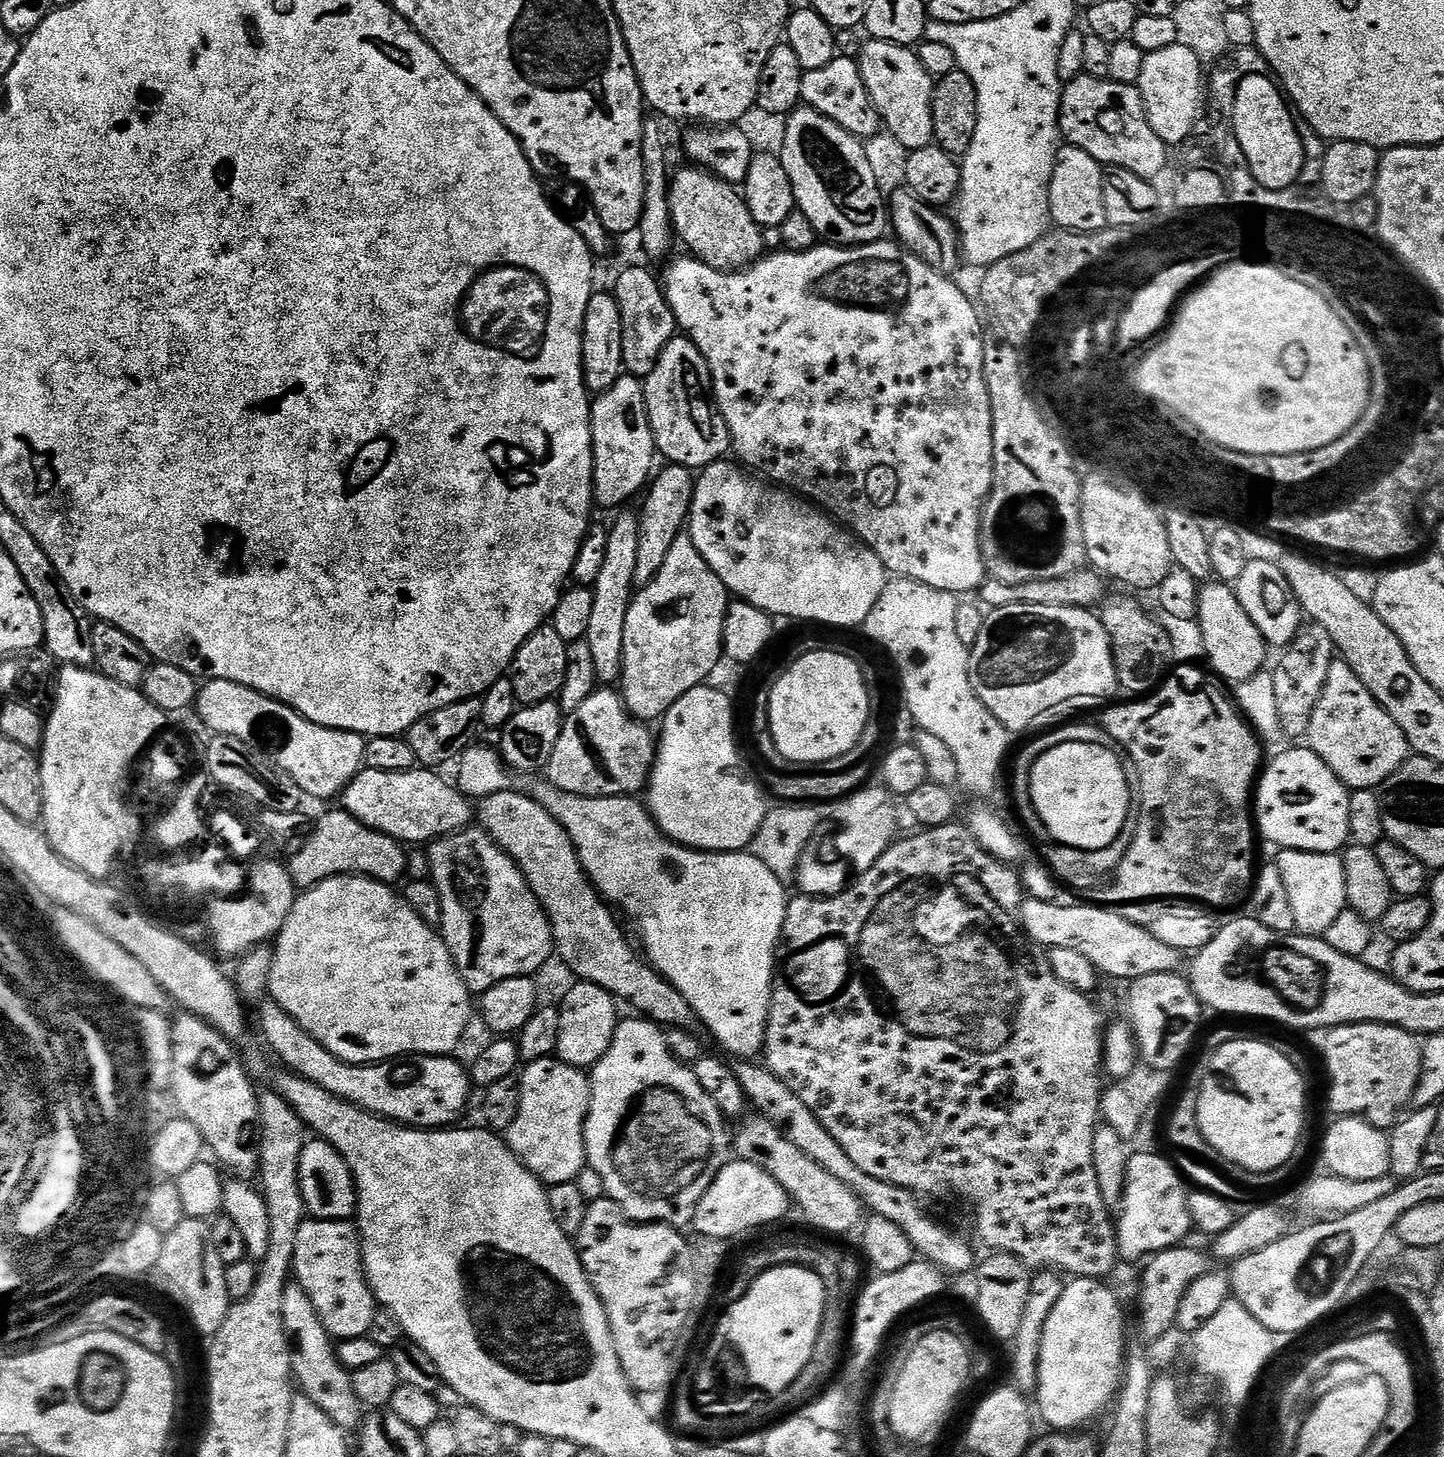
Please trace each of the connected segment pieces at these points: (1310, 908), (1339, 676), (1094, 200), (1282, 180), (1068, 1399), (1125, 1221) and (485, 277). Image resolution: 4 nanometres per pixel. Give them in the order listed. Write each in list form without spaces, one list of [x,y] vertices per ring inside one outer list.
[[[1285,848],[1275,854],[1277,856],[1274,857],[1274,863],[1281,871],[1282,881],[1284,881],[1286,891],[1290,896],[1290,905],[1293,906],[1295,931],[1302,936],[1323,937],[1324,932],[1330,930],[1332,923],[1338,919],[1338,914],[1342,914],[1348,907],[1343,855],[1335,852],[1299,852],[1293,848]]]
[[[1343,658],[1333,659],[1330,674],[1326,674],[1326,686],[1322,698],[1318,698],[1318,706],[1314,706],[1306,744],[1349,790],[1379,789],[1410,756],[1408,739],[1398,722],[1366,690]]]
[[[1075,146],[1061,147],[1048,195],[1050,220],[1057,229],[1069,232],[1097,232],[1109,227],[1104,209],[1104,168],[1086,150]]]
[[[1248,76],[1245,80],[1243,77],[1237,83],[1231,114],[1238,146],[1242,146],[1254,178],[1269,193],[1278,194],[1297,183],[1306,157],[1301,129],[1296,126],[1297,117],[1281,85],[1268,76]]]
[[[1072,1278],[1065,1283],[1062,1290],[1062,1298],[1058,1298],[1058,1306],[1054,1306],[1054,1310],[1050,1312],[1050,1318],[1046,1320],[1046,1330],[1042,1336],[1042,1346],[1040,1347],[1040,1365],[1038,1366],[1038,1374],[1036,1376],[1036,1387],[1034,1395],[1036,1395],[1035,1407],[1038,1409],[1038,1416],[1049,1424],[1049,1429],[1058,1432],[1067,1432],[1069,1430],[1080,1430],[1083,1424],[1088,1424],[1104,1407],[1111,1405],[1117,1399],[1118,1393],[1124,1383],[1126,1375],[1126,1352],[1124,1356],[1124,1308],[1120,1305],[1120,1300],[1107,1288],[1107,1283],[1098,1280],[1081,1280]]]
[[[1136,1151],[1129,1155],[1124,1200],[1120,1203],[1115,1221],[1116,1245],[1121,1261],[1143,1261],[1155,1253],[1183,1245],[1187,1241],[1184,1239],[1193,1235],[1188,1192],[1184,1184],[1185,1177],[1167,1155]]]
[[[501,266],[489,268],[472,283],[472,289],[464,297],[462,305],[462,327],[479,344],[489,344],[491,348],[503,348],[505,352],[527,353],[527,348],[535,349],[543,341],[548,325],[548,291],[541,280],[524,268]]]

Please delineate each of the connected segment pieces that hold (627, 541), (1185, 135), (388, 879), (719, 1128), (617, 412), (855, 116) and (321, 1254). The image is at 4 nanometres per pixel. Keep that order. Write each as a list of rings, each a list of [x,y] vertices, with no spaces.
[[[621,511],[616,521],[611,521],[606,542],[606,562],[602,565],[602,574],[598,574],[598,582],[592,588],[594,594],[594,611],[590,614],[590,630],[586,637],[588,645],[594,653],[596,679],[601,685],[612,686],[619,681],[620,672],[624,669],[624,639],[626,638],[626,614],[632,605],[634,589],[634,566],[638,566],[638,536],[640,534],[640,518],[635,511]]]
[[[1179,43],[1166,46],[1166,50],[1154,50],[1144,57],[1138,91],[1144,103],[1146,118],[1154,129],[1154,134],[1158,134],[1164,144],[1183,145],[1201,123],[1206,108],[1206,72],[1204,76],[1200,68],[1203,68],[1202,62],[1194,50]]]
[[[337,810],[337,812],[326,813],[317,822],[312,837],[293,854],[292,861],[287,861],[286,867],[288,873],[292,875],[292,881],[300,890],[313,888],[335,876],[369,876],[371,880],[381,880],[383,884],[395,885],[396,880],[405,879],[408,870],[408,852],[399,840],[363,824],[349,812]]]
[[[647,1018],[635,1019],[621,1019],[617,1023],[610,1050],[606,1050],[606,1054],[590,1069],[592,1101],[588,1107],[588,1117],[584,1120],[584,1149],[588,1155],[586,1164],[587,1167],[598,1170],[607,1199],[614,1201],[631,1220],[638,1224],[670,1224],[674,1228],[684,1230],[691,1225],[698,1202],[702,1202],[706,1190],[710,1190],[714,1178],[718,1178],[718,1174],[730,1159],[730,1128],[724,1125],[726,1117],[718,1110],[714,1098],[710,1098],[710,1094],[702,1090],[702,1082],[698,1082],[695,1071],[678,1058],[674,1058],[668,1045],[667,1035],[662,1031],[661,1025],[653,1024]]]
[[[621,374],[610,390],[599,393],[592,406],[592,495],[604,508],[619,509],[648,488],[657,467],[656,439],[646,410],[643,383],[637,377]]]
[[[838,54],[826,66],[820,70],[810,70],[804,73],[802,78],[801,101],[807,107],[818,110],[818,114],[826,114],[842,130],[861,138],[876,136],[882,132],[882,121],[866,86],[862,82],[860,65],[855,59],[852,60],[844,54]]]
[[[305,1219],[302,1230],[298,1230],[298,1246],[294,1246],[292,1259],[294,1280],[298,1283],[299,1291],[305,1292],[314,1302],[314,1310],[318,1310],[318,1318],[322,1318],[322,1326],[337,1341],[353,1340],[359,1336],[367,1336],[371,1322],[378,1311],[376,1297],[364,1275],[364,1253],[360,1243],[360,1233],[355,1223],[346,1220]]]

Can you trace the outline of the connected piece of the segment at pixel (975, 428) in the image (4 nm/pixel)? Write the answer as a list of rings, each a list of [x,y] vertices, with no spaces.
[[[892,238],[851,246],[820,242],[805,252],[779,251],[773,256],[765,255],[747,268],[730,272],[718,270],[691,254],[683,254],[665,270],[664,276],[662,272],[664,296],[670,302],[670,310],[674,310],[679,331],[696,343],[710,366],[712,394],[730,430],[735,459],[745,469],[755,470],[761,477],[807,498],[831,514],[875,550],[893,577],[917,580],[934,586],[934,590],[953,594],[975,593],[986,579],[980,549],[980,518],[984,502],[992,493],[994,466],[992,407],[984,377],[986,333],[976,313],[977,305],[974,300],[972,305],[971,298],[952,281],[951,275],[934,270]]]

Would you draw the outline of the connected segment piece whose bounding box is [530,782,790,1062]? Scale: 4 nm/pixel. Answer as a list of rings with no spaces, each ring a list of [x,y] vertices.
[[[547,782],[534,785],[530,789],[530,795],[564,827],[570,842],[576,847],[576,853],[580,859],[580,864],[584,867],[584,872],[588,876],[588,881],[596,887],[596,891],[604,897],[609,905],[615,906],[621,913],[624,911],[630,919],[636,920],[636,928],[640,931],[640,940],[644,943],[645,954],[643,952],[643,955],[646,957],[647,963],[651,964],[668,983],[673,984],[678,990],[678,994],[682,994],[682,998],[686,998],[686,1002],[696,1013],[697,1021],[708,1027],[709,1034],[730,1055],[740,1056],[736,1058],[744,1062],[759,1057],[763,1053],[764,1035],[768,1030],[768,1011],[772,1005],[772,984],[776,981],[776,961],[780,935],[786,922],[786,910],[790,899],[789,893],[784,893],[785,881],[779,880],[758,857],[752,855],[751,851],[701,852],[677,844],[656,825],[647,807],[641,801],[639,804],[639,799],[631,796],[579,796],[558,790],[553,784]]]

